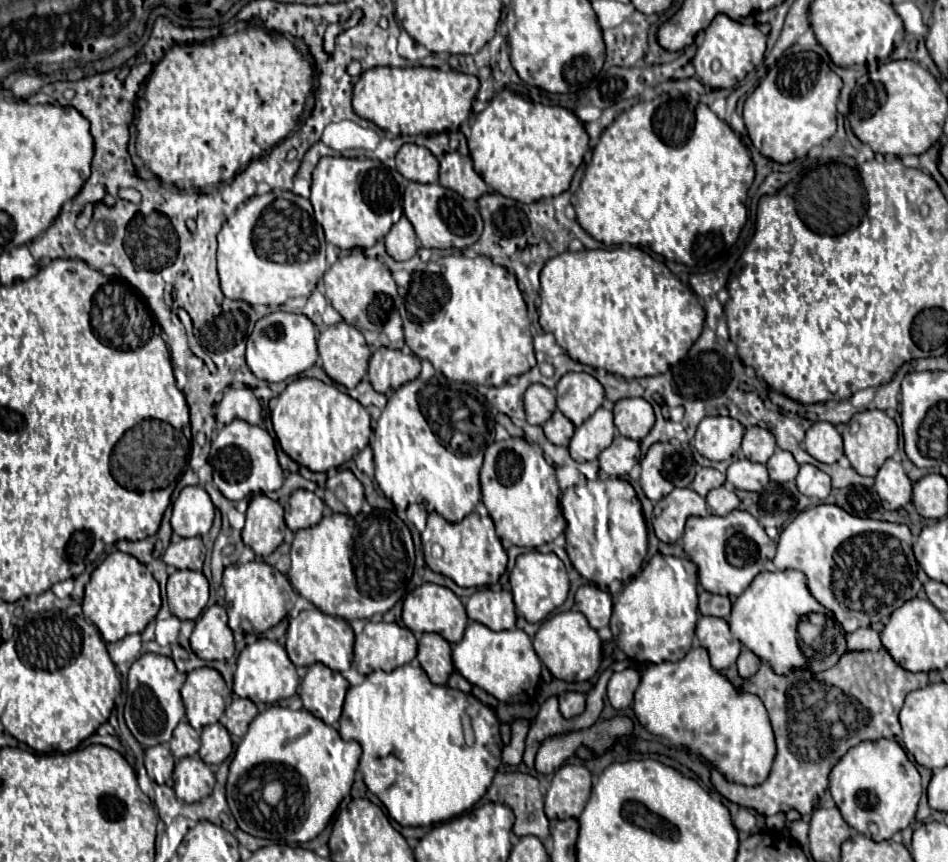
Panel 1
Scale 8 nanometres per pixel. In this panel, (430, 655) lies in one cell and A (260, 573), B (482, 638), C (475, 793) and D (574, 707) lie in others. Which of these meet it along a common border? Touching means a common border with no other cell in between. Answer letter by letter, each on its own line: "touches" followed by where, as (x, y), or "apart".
A: apart
B: touches (452, 659)
C: touches (428, 675)
D: apart

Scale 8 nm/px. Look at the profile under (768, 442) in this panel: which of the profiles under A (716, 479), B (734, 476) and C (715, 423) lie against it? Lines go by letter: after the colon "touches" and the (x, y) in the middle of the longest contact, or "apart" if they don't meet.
A: apart
B: touches (752, 460)
C: touches (741, 441)

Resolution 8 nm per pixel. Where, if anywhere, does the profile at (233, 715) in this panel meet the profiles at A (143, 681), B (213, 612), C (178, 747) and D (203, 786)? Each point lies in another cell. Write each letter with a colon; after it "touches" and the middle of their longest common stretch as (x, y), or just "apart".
A: apart
B: apart
C: apart
D: apart

